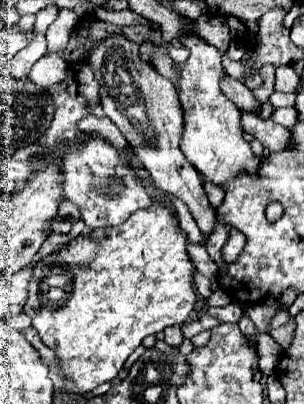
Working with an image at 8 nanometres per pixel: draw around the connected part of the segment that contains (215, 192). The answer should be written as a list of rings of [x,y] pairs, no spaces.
[[[209,181],[203,185],[203,189],[207,191],[207,197],[209,197],[209,203],[211,205],[215,205],[215,209],[223,203],[223,197],[225,197],[225,191],[221,189],[221,187],[217,187],[217,185],[211,185]]]

